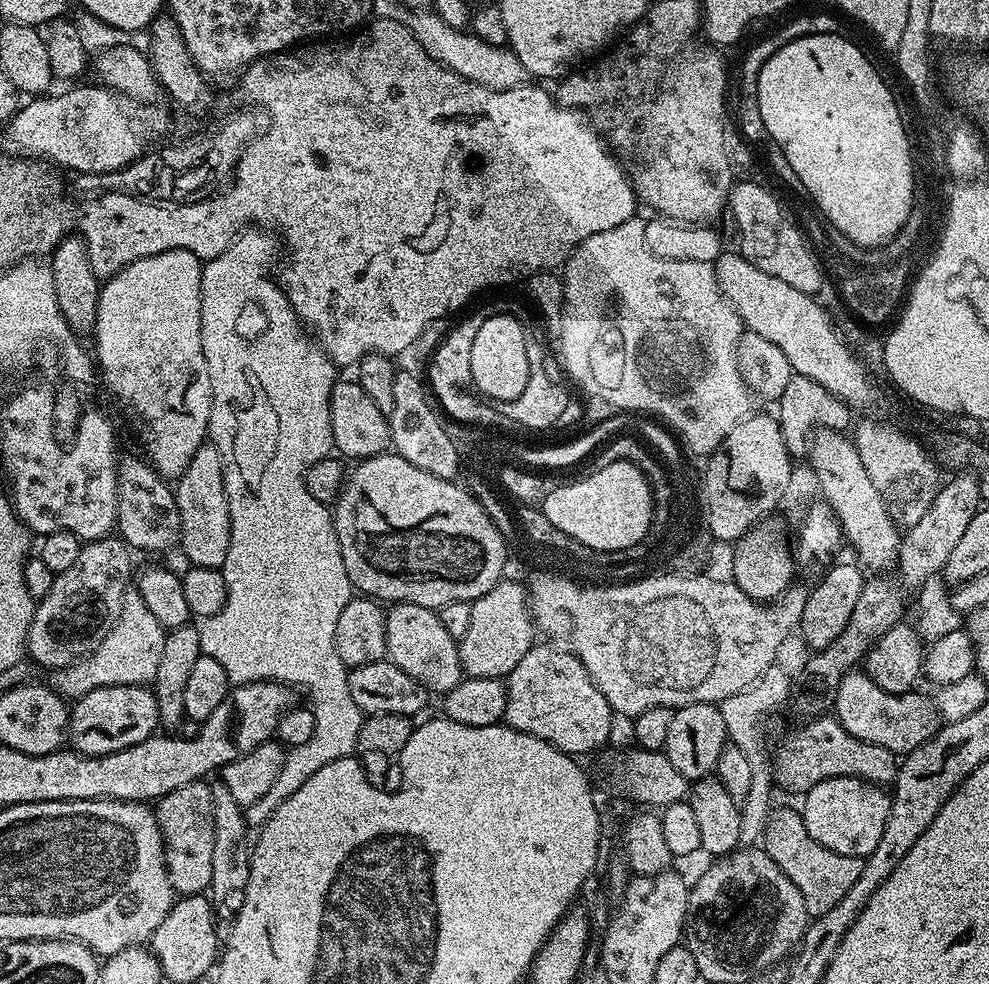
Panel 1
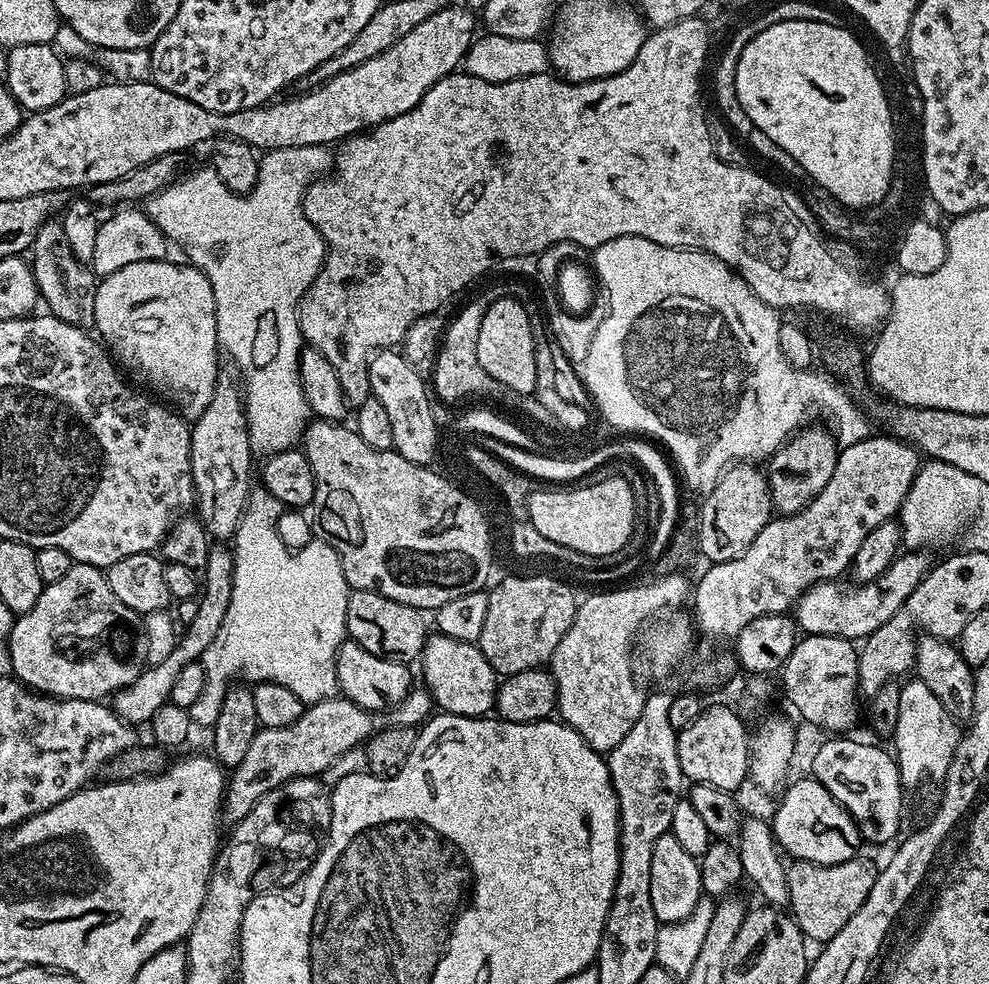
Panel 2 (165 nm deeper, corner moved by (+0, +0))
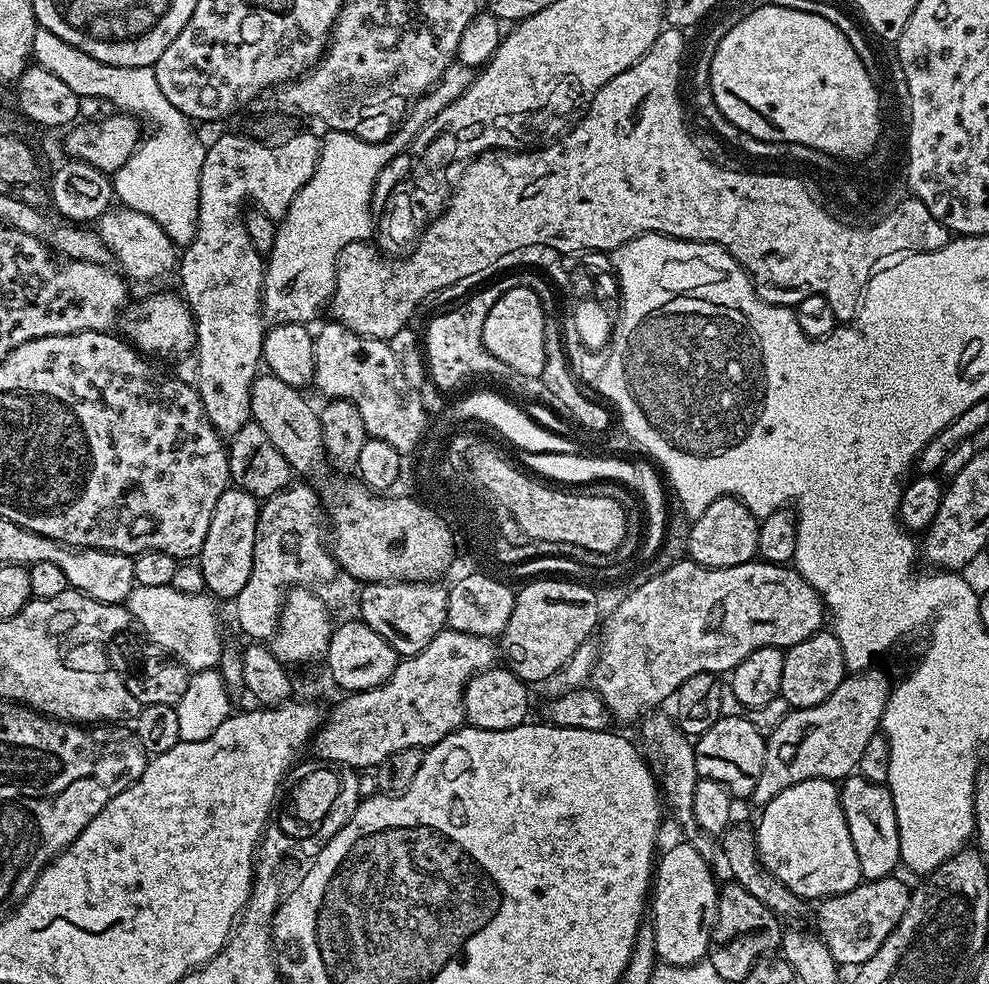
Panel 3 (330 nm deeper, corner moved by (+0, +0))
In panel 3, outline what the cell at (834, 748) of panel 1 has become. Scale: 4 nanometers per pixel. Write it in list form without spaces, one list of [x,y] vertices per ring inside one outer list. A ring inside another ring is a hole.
[[[859,774],[845,776],[839,790],[840,805],[850,830],[850,842],[854,842],[854,851],[858,854],[861,877],[864,880],[877,880],[893,875],[901,863],[898,818],[894,814],[892,791]]]

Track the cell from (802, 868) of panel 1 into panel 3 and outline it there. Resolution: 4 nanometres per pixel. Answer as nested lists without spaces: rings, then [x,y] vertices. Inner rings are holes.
[[[893,874],[877,880],[864,880],[854,890],[843,892],[837,896],[825,896],[819,901],[820,928],[824,931],[823,943],[836,959],[837,965],[852,964],[859,966],[866,963],[890,938],[894,926],[902,922],[902,914],[906,914],[906,906],[910,895],[899,875]]]

